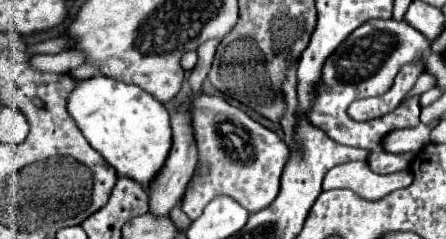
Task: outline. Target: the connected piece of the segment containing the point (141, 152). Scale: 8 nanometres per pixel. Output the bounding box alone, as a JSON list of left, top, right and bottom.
[68,77,172,187]

